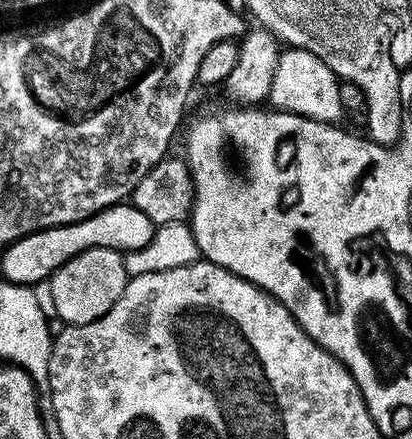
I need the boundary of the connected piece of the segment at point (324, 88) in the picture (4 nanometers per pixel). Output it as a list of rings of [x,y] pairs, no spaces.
[[[287,48],[282,51],[275,65],[269,102],[276,110],[287,110],[319,122],[338,123],[344,117],[341,98],[338,95],[340,79],[335,73],[308,50]]]

